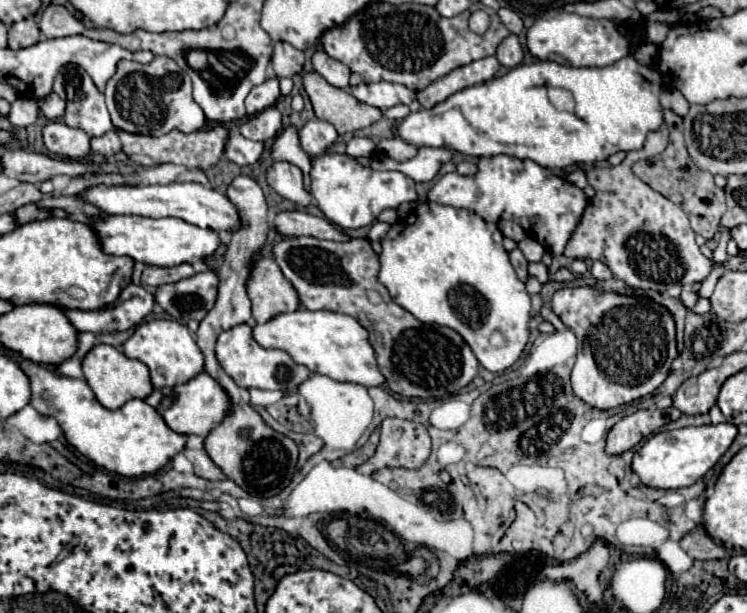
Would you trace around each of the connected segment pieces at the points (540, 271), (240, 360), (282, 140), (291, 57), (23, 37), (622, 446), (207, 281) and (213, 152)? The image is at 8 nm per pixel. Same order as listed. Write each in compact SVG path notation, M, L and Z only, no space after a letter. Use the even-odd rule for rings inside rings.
M530 263L528 265L528 271L530 275L534 275L540 283L546 283L548 281L548 267L544 263Z
M242 323L236 325L228 331L222 331L216 343L216 357L222 369L238 383L238 387L258 387L258 389L268 389L268 391L296 391L300 383L304 383L310 377L310 371L298 363L292 361L292 357L286 351L278 349L264 349L260 347L252 335L250 335L250 325Z
M288 125L278 133L278 137L272 143L272 159L288 161L288 163L294 163L296 167L300 167L302 173L304 173L304 187L307 191L310 191L310 177L308 177L310 157L300 147L296 125Z
M278 41L274 45L274 55L272 55L272 69L276 77L292 77L302 73L304 69L304 53L292 47L290 43Z
M32 17L14 23L8 29L8 47L10 49L24 49L40 41L40 29Z
M676 407L668 409L640 409L632 415L626 415L620 419L608 433L606 439L606 453L618 455L622 451L632 449L648 435L656 433L660 427L668 425L670 421L676 421L682 413Z
M214 271L196 273L190 279L162 285L154 289L156 303L176 321L188 323L190 319L202 321L214 307L218 289L218 275Z
M214 127L212 131L196 131L196 133L188 133L188 135L174 129L162 137L146 137L146 135L132 135L132 133L118 131L118 137L122 141L122 151L138 165L152 167L152 165L160 165L160 163L178 163L188 169L208 169L208 167L216 165L224 151L226 135L228 135L228 131L224 127Z

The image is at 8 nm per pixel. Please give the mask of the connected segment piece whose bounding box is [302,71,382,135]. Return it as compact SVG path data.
M316 71L304 73L302 85L310 97L316 117L332 123L340 135L364 129L368 123L372 125L382 117L380 109L360 103L354 95L338 87L330 87L330 83L326 83L326 79L322 79Z

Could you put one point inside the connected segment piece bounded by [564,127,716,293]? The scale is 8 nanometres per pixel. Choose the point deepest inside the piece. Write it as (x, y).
(646, 240)

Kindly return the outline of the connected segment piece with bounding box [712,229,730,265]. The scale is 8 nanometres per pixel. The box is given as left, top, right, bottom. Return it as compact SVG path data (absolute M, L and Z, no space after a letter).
M722 229L720 231L722 233L722 239L720 239L720 243L718 243L718 247L714 249L714 261L720 265L722 261L726 261L726 257L728 257L728 253L726 253L726 243L728 243L728 239L730 239L730 233L728 233L728 229Z

